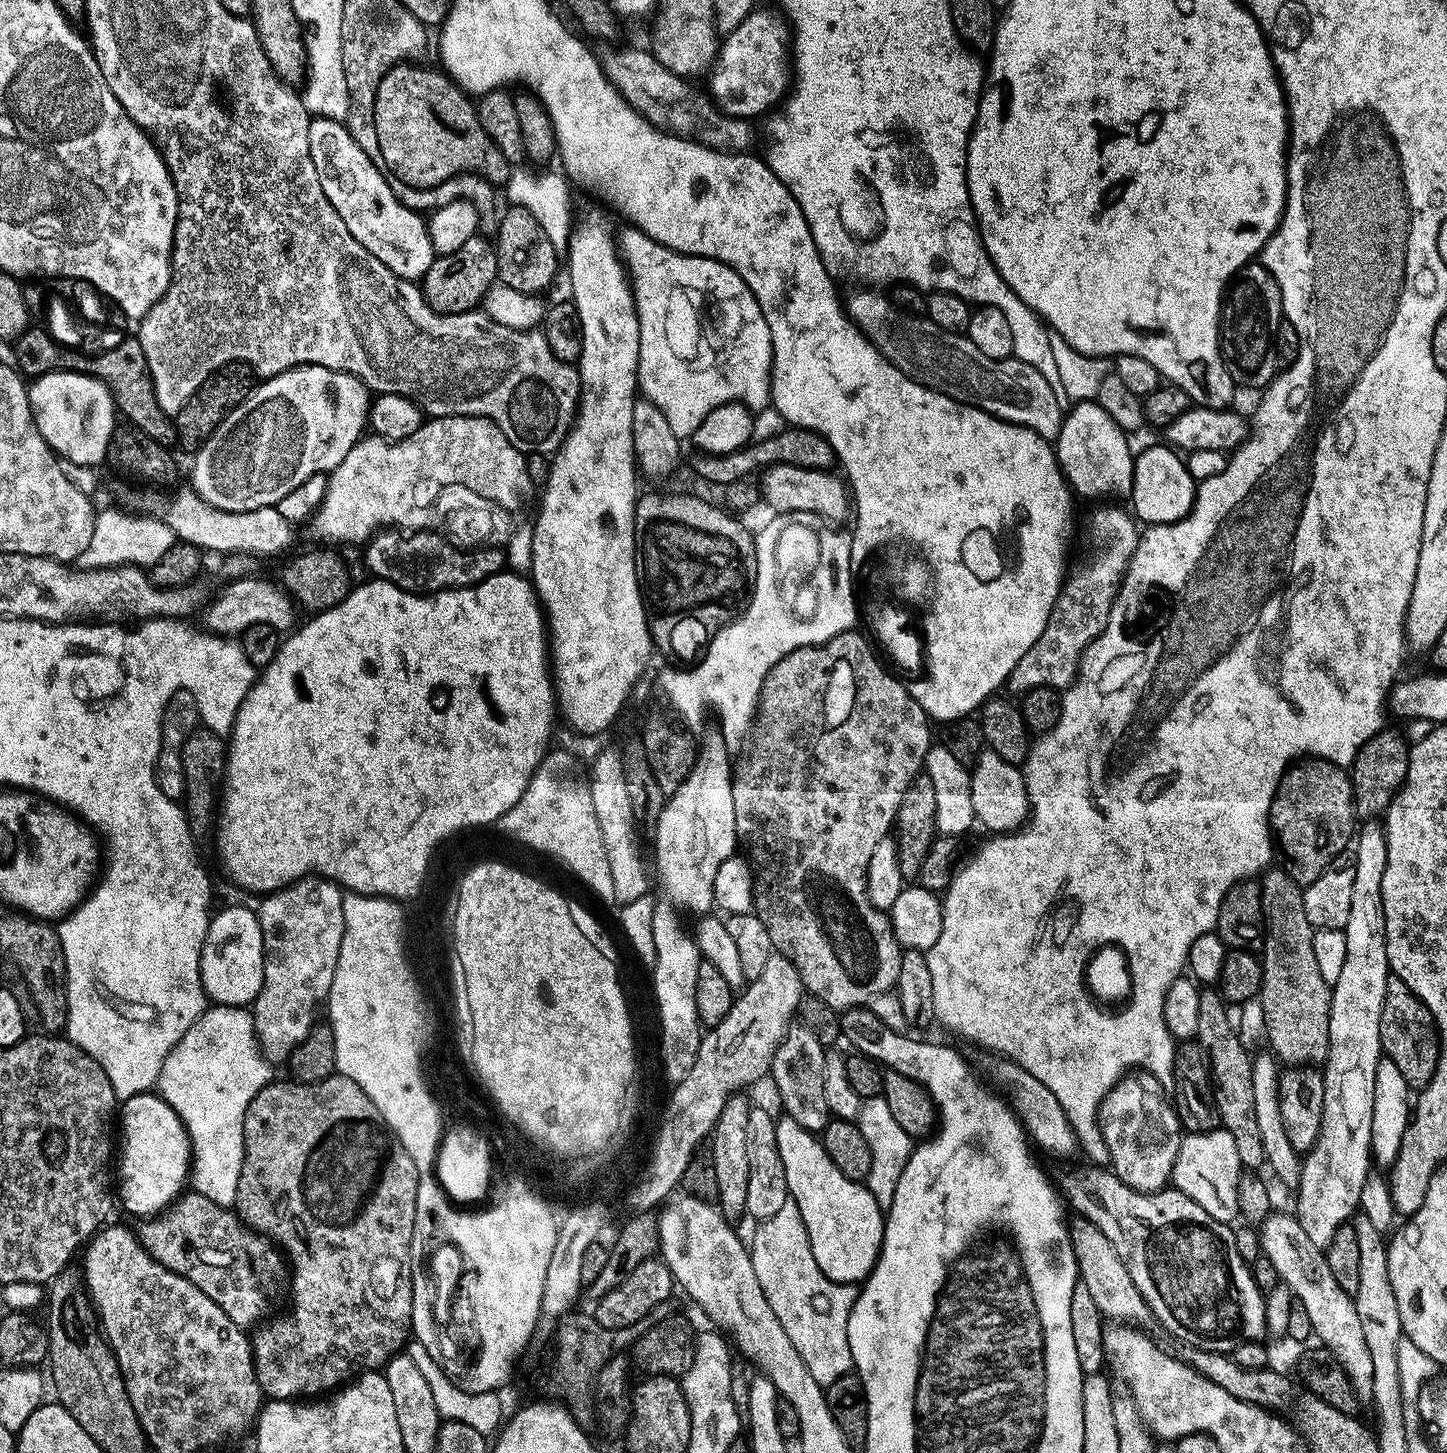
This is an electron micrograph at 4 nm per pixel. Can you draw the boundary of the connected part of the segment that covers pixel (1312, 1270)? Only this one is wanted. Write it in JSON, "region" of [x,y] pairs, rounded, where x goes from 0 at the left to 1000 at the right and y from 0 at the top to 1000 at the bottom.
{"region":[[[877,836],[869,845],[871,860],[873,866],[880,871],[883,879],[893,889],[894,893],[903,902],[907,915],[914,927],[930,943],[936,959],[941,966],[947,966],[949,959],[950,937],[947,937],[944,922],[941,919],[941,910],[938,910],[938,902],[935,893],[930,891],[919,877],[919,871],[915,867],[915,862],[900,847],[898,840],[893,836]]]}

